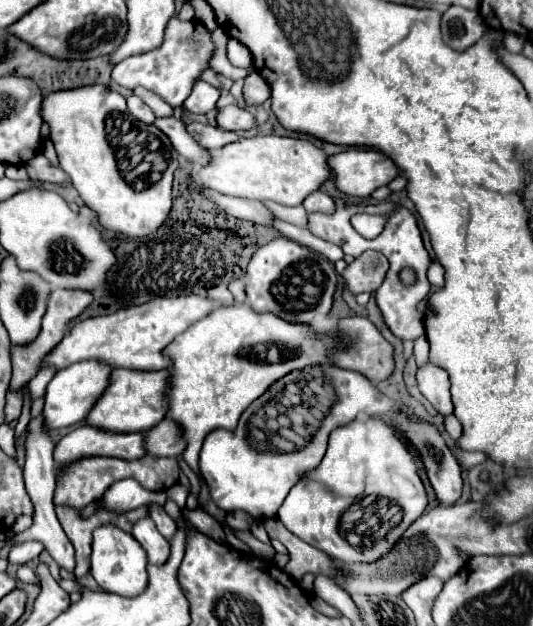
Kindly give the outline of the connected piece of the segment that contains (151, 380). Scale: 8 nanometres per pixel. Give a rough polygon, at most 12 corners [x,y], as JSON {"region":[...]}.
{"region":[[113,370],[87,416],[109,432],[145,432],[169,410],[169,370]]}

